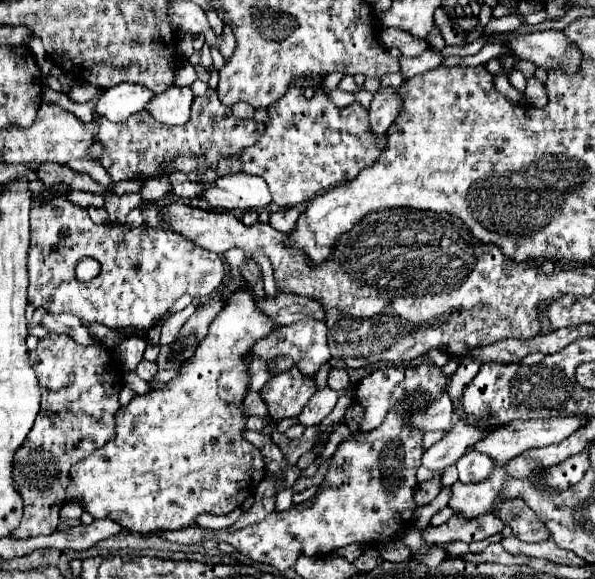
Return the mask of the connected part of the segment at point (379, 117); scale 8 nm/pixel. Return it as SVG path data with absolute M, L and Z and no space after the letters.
M379 89L371 101L369 119L375 135L387 135L387 129L401 111L401 99L395 89Z

